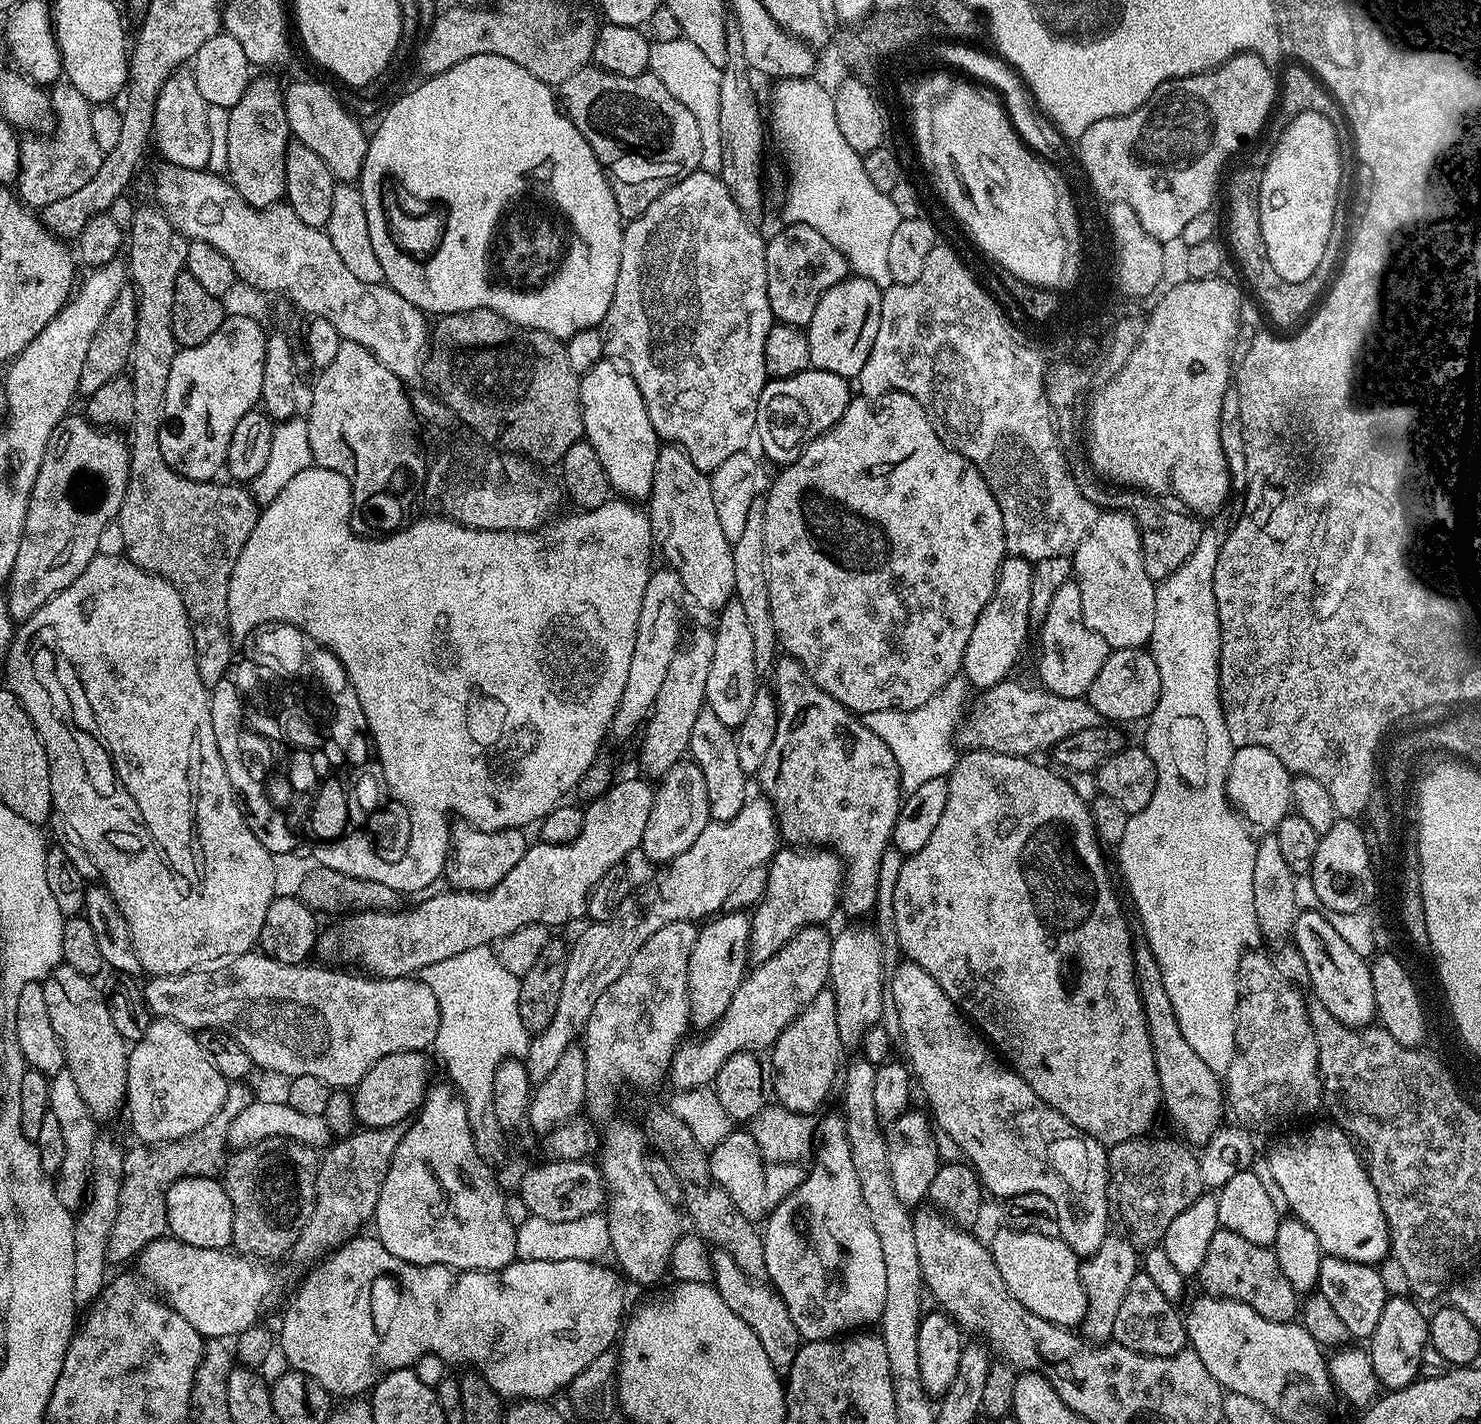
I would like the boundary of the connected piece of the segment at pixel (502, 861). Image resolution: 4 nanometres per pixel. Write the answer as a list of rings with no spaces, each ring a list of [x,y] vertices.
[[[460,822],[451,829],[450,851],[446,865],[446,880],[457,892],[488,892],[518,862],[522,862],[525,852],[530,847],[530,840],[524,837],[525,833],[519,828],[503,828],[487,832],[481,828],[474,828],[467,823]]]

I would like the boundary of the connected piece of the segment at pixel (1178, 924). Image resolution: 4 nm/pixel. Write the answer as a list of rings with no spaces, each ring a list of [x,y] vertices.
[[[1205,531],[1201,535],[1198,546],[1174,574],[1159,581],[1156,587],[1156,601],[1154,602],[1154,630],[1150,641],[1150,651],[1154,658],[1154,666],[1158,666],[1160,679],[1160,697],[1154,706],[1151,716],[1147,717],[1148,729],[1144,732],[1142,747],[1150,754],[1156,764],[1156,789],[1154,798],[1150,798],[1150,806],[1141,812],[1133,812],[1126,822],[1126,834],[1122,834],[1118,851],[1120,851],[1120,866],[1128,878],[1128,886],[1134,896],[1141,920],[1144,922],[1146,943],[1154,954],[1158,966],[1162,969],[1162,978],[1166,986],[1166,994],[1170,994],[1170,1002],[1174,1002],[1174,1014],[1182,1026],[1182,1034],[1186,1034],[1186,1042],[1194,1046],[1194,1054],[1210,1066],[1218,1074],[1227,1073],[1230,1062],[1236,1053],[1236,1008],[1240,1003],[1242,985],[1240,982],[1240,963],[1244,953],[1253,947],[1257,939],[1261,939],[1260,926],[1256,921],[1254,910],[1254,862],[1257,841],[1252,840],[1253,833],[1245,823],[1239,812],[1228,803],[1226,794],[1226,778],[1232,761],[1233,746],[1230,730],[1224,721],[1224,707],[1220,701],[1220,616],[1216,612],[1214,598],[1214,566],[1218,562],[1221,541],[1216,540],[1212,532]]]

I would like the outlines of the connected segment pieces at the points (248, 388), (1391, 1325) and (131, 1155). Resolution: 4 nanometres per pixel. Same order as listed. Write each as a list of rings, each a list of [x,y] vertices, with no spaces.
[[[229,315],[225,319],[223,326],[215,332],[206,342],[202,342],[193,348],[180,348],[177,351],[174,362],[170,366],[170,378],[166,382],[166,398],[164,399],[164,418],[160,421],[160,449],[166,458],[168,465],[178,474],[182,474],[191,480],[207,480],[211,481],[228,463],[228,451],[230,450],[230,442],[234,438],[234,430],[238,426],[238,422],[242,422],[242,418],[247,412],[253,411],[261,403],[263,392],[262,384],[264,382],[264,367],[266,366],[266,348],[269,333],[264,332],[263,323],[254,317],[242,317]]]
[[[1404,1294],[1389,1295],[1386,1306],[1382,1310],[1382,1318],[1370,1337],[1370,1355],[1374,1374],[1377,1381],[1385,1389],[1395,1390],[1405,1388],[1407,1384],[1413,1384],[1421,1375],[1420,1367],[1424,1364],[1424,1344],[1429,1343],[1428,1325],[1430,1323],[1427,1315],[1420,1313],[1421,1305],[1407,1300]]]
[[[229,1091],[224,1099],[224,1104],[220,1108],[218,1115],[213,1118],[202,1130],[198,1130],[189,1136],[183,1136],[177,1140],[170,1140],[166,1144],[155,1146],[136,1146],[133,1152],[129,1151],[124,1157],[124,1182],[120,1185],[120,1201],[118,1202],[118,1218],[112,1227],[112,1234],[108,1239],[108,1262],[109,1265],[124,1264],[128,1259],[139,1257],[140,1251],[150,1242],[161,1239],[168,1232],[168,1215],[166,1214],[166,1196],[168,1187],[175,1180],[180,1180],[183,1176],[211,1176],[225,1167],[226,1145],[228,1142],[228,1128],[232,1120],[242,1114],[242,1110],[250,1103],[250,1096],[244,1092]]]

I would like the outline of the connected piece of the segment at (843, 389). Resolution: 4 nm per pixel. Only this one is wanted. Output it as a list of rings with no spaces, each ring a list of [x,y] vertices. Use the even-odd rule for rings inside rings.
[[[819,370],[769,379],[756,411],[754,436],[758,444],[760,440],[761,450],[776,466],[793,464],[804,445],[819,438],[823,432],[829,432],[842,418],[849,402],[854,399],[853,393],[848,393],[848,384],[845,377]]]

